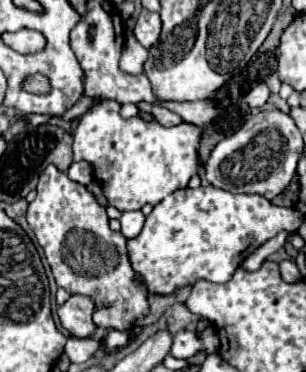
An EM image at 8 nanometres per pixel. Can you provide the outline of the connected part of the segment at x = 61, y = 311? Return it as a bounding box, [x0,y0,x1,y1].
[57,294,97,338]

